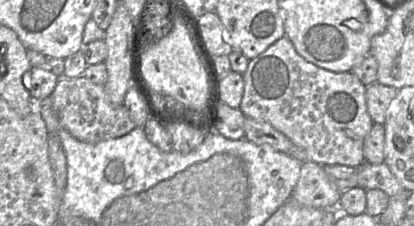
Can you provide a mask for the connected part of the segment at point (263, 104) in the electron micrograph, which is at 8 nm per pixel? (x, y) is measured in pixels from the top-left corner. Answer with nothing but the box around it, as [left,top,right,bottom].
[239,36,373,167]

